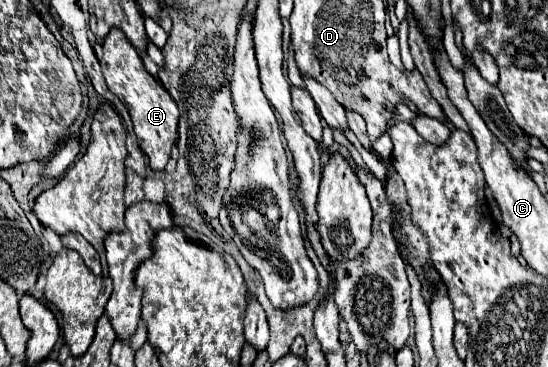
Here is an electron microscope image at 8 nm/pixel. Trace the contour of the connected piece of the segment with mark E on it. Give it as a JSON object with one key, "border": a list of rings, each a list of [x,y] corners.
{"border":[[[112,28],[102,48],[104,48],[104,54],[100,58],[100,66],[106,78],[108,90],[116,94],[118,98],[122,98],[122,102],[126,104],[128,114],[134,124],[134,132],[138,136],[138,144],[148,158],[148,166],[152,170],[164,170],[166,162],[170,160],[170,150],[176,144],[178,106],[168,96],[166,88],[146,72],[140,56],[134,52],[134,48],[130,48],[130,42],[126,40],[122,30]]]}

